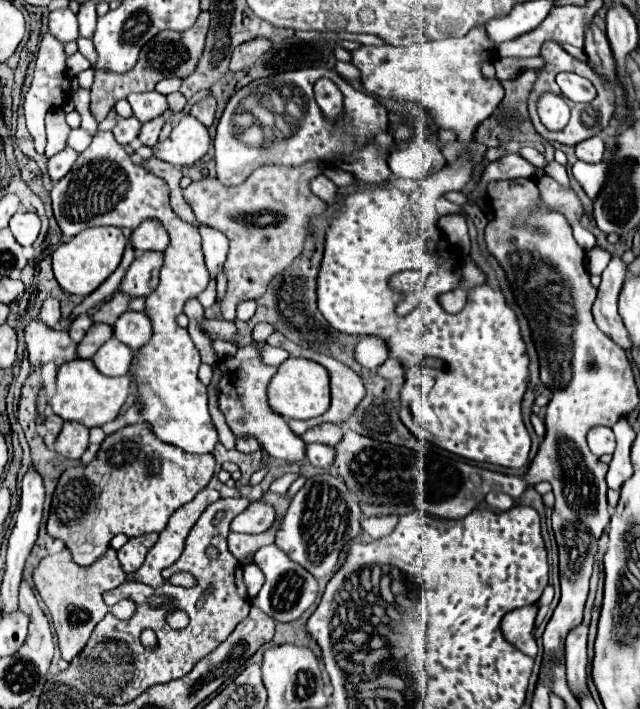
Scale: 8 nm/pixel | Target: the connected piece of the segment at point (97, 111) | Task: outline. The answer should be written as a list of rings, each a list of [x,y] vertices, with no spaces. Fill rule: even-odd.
[[[200,12],[196,24],[186,30],[186,32],[174,32],[174,30],[164,30],[158,36],[154,36],[154,40],[150,40],[148,44],[144,44],[140,56],[138,56],[138,64],[124,74],[116,74],[116,72],[102,72],[102,70],[94,70],[94,84],[92,84],[92,102],[90,102],[90,110],[94,114],[94,118],[98,122],[102,122],[108,114],[108,110],[122,98],[126,98],[130,92],[150,92],[154,90],[156,82],[162,78],[188,78],[194,68],[198,66],[198,60],[204,52],[204,42],[206,42],[206,34],[208,34],[208,24],[210,24],[210,12]]]

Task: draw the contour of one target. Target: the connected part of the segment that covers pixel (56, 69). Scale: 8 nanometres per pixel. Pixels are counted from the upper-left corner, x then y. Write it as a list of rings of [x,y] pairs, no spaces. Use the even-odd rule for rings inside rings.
[[[50,32],[44,34],[38,54],[36,54],[36,68],[34,68],[34,80],[32,86],[24,98],[24,116],[26,116],[26,126],[34,138],[34,146],[36,150],[42,154],[44,146],[46,146],[46,132],[44,132],[44,116],[46,112],[60,108],[66,102],[66,92],[62,90],[62,82],[66,78],[66,52],[64,52],[64,44],[60,40],[56,40]]]

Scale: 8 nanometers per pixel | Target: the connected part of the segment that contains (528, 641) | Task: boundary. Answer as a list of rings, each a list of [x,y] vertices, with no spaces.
[[[536,604],[534,606],[522,606],[522,608],[508,612],[502,618],[502,632],[504,632],[506,640],[528,656],[536,656],[536,652],[538,652],[536,640],[532,636],[536,612],[538,612]]]

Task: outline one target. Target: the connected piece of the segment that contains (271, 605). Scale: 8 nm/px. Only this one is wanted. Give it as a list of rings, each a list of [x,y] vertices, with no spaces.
[[[276,544],[264,546],[254,554],[254,564],[264,572],[266,582],[262,586],[262,590],[258,592],[258,596],[254,596],[254,604],[258,604],[258,608],[262,612],[266,612],[268,616],[272,616],[276,622],[292,622],[296,618],[302,616],[302,612],[306,608],[310,608],[316,600],[318,594],[318,582],[314,580],[314,576],[304,570],[300,564],[292,562]]]

